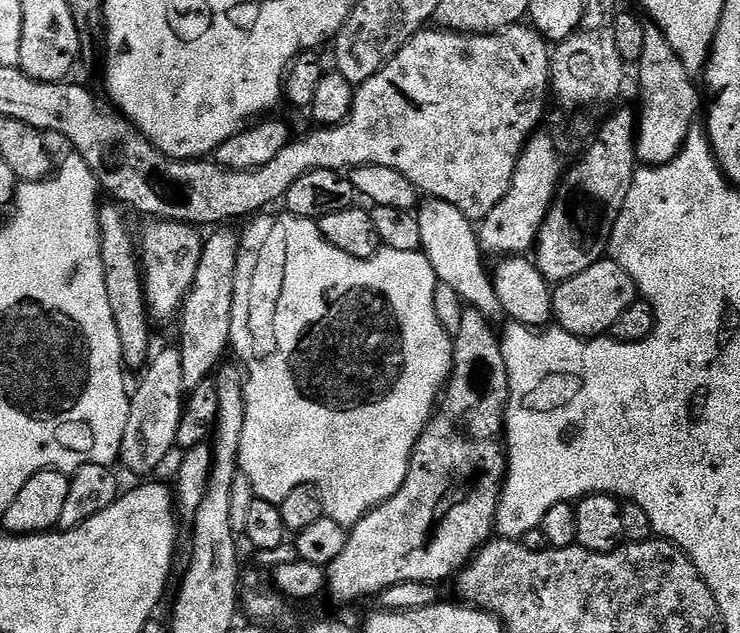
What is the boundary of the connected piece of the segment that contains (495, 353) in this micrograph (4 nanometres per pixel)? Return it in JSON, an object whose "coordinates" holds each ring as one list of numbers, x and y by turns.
{"coordinates":[[465,307,464,313,462,314,462,326,458,330,458,334,452,342,452,375,448,377,448,382,444,386,444,391,440,394,440,399,436,401,436,406,432,416,428,420,428,424,422,430,422,434,418,438,416,443,416,449,412,452,410,458,410,466,408,467,408,477,402,487,396,491,396,493,390,497,386,502,382,502,377,508,371,508,357,524,351,525,348,541,346,546,342,550,342,554,338,554,338,558,334,558,332,564,327,565,326,568,326,592,327,595,332,595,334,599,341,600,344,604,352,604,355,600,360,600,363,596,375,597,382,590,386,590,390,586,394,586,398,582,426,582,427,584,440,584,445,582,444,580,451,581,457,574,463,572,464,568,471,562,472,557,480,551,482,545,488,543,489,540,493,539,494,536,494,521,496,519,496,511,498,510,498,502,500,501,500,491,504,488,504,473,506,471,506,441,504,439,504,411,508,409,508,371,506,370,506,362,504,361,504,355,502,354,502,346,500,345,500,336,494,329,493,321,488,320,483,316,476,308]]}

